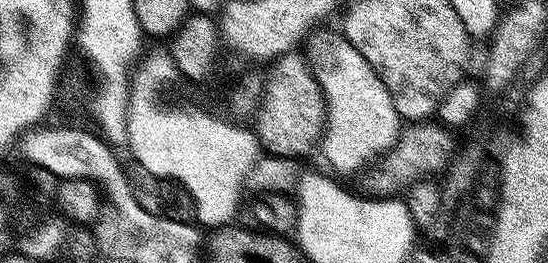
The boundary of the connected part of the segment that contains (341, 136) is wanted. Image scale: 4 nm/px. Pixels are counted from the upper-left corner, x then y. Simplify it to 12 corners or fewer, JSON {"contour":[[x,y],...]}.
{"contour":[[317,30],[325,161],[352,175],[391,151],[402,120],[366,57]]}

